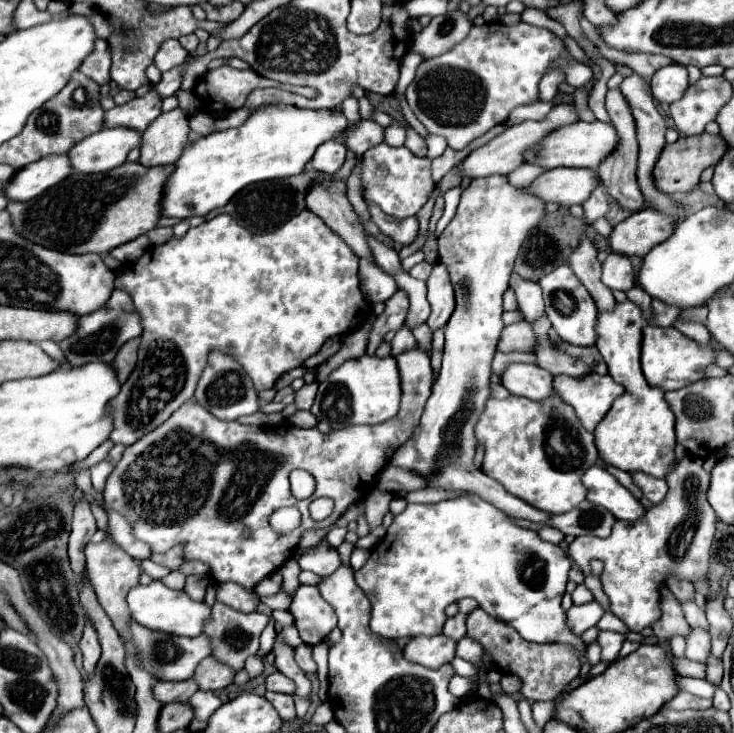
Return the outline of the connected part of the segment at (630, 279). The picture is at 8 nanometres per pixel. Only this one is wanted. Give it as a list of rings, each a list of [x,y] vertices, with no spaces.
[[[609,253],[607,261],[603,263],[603,279],[601,279],[609,289],[619,289],[619,291],[629,291],[635,287],[635,271],[625,255]]]

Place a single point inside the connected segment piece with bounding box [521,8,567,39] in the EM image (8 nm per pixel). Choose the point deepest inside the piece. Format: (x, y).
(536, 17)

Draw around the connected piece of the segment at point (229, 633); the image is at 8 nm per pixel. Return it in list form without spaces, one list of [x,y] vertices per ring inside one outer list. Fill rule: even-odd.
[[[215,603],[213,605],[213,619],[211,623],[205,625],[205,635],[211,639],[213,643],[213,657],[231,665],[235,671],[243,669],[245,665],[245,659],[251,655],[251,653],[257,653],[259,651],[259,635],[261,631],[265,629],[269,617],[263,615],[263,613],[241,613],[237,609],[231,609],[229,605],[225,603]]]

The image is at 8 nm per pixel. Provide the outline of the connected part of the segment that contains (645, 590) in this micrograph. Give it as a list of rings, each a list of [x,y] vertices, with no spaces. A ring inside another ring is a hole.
[[[685,455],[675,461],[665,481],[669,485],[667,497],[663,503],[653,505],[643,519],[635,523],[617,521],[609,537],[583,535],[569,545],[571,559],[585,575],[591,573],[589,565],[593,559],[603,563],[599,579],[609,597],[609,611],[637,633],[661,619],[661,589],[667,577],[709,585],[711,543],[717,517],[705,499],[709,473],[703,469],[703,459]]]

